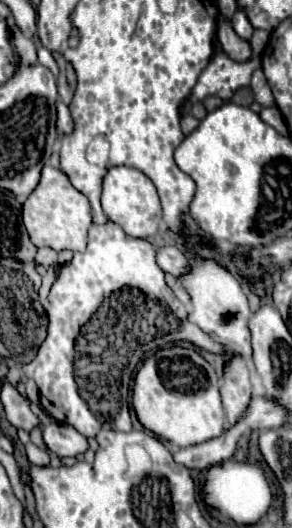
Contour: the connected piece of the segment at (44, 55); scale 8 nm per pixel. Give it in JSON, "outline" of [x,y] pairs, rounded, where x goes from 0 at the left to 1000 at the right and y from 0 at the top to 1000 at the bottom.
{"outline":[[[147,87],[134,89],[127,95],[127,108],[130,108],[127,110],[130,117],[137,121],[151,123],[154,127],[164,127],[164,131],[171,131],[171,134],[178,134],[178,138],[188,146],[199,144],[202,129],[195,125],[192,116],[182,110],[175,98],[164,97],[164,93],[158,93]]]}

